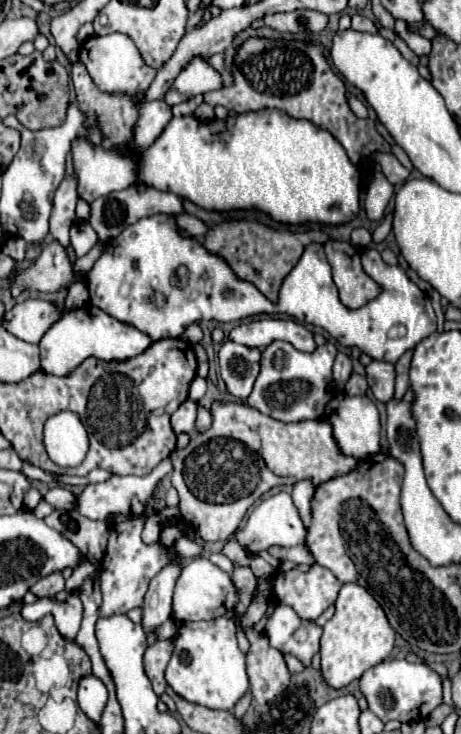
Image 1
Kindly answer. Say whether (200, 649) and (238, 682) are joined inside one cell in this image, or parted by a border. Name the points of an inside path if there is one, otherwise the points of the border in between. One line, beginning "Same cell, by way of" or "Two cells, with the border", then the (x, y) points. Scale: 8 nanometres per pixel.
Same cell, by way of (217, 663)

